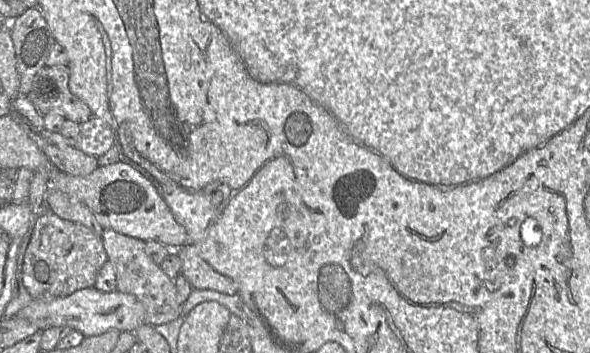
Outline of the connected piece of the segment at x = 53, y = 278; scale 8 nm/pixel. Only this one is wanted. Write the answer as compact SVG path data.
M46 209L36 220L27 245L22 281L33 299L51 300L94 287L97 274L108 261L102 238L86 226L64 220Z

